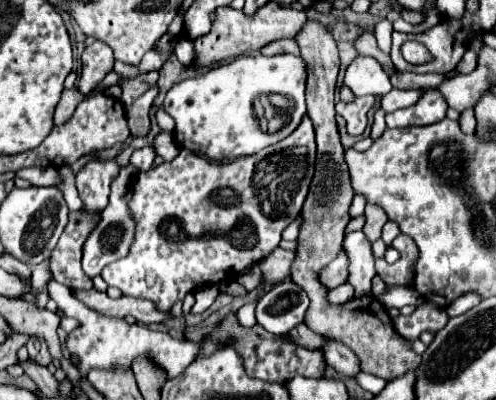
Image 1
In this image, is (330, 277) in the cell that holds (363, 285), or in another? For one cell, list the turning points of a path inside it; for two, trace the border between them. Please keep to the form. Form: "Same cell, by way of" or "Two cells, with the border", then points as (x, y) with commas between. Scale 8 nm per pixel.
Two cells, with the border (343, 248), (346, 249), (346, 251), (348, 252), (348, 257), (350, 258), (350, 264), (348, 267), (349, 279), (347, 281)

